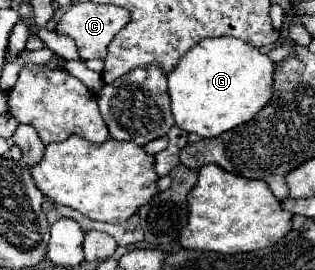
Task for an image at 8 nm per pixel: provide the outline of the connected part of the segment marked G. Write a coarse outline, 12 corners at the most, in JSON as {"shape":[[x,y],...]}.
{"shape":[[203,38],[167,74],[175,124],[215,138],[271,98],[275,62]]}

